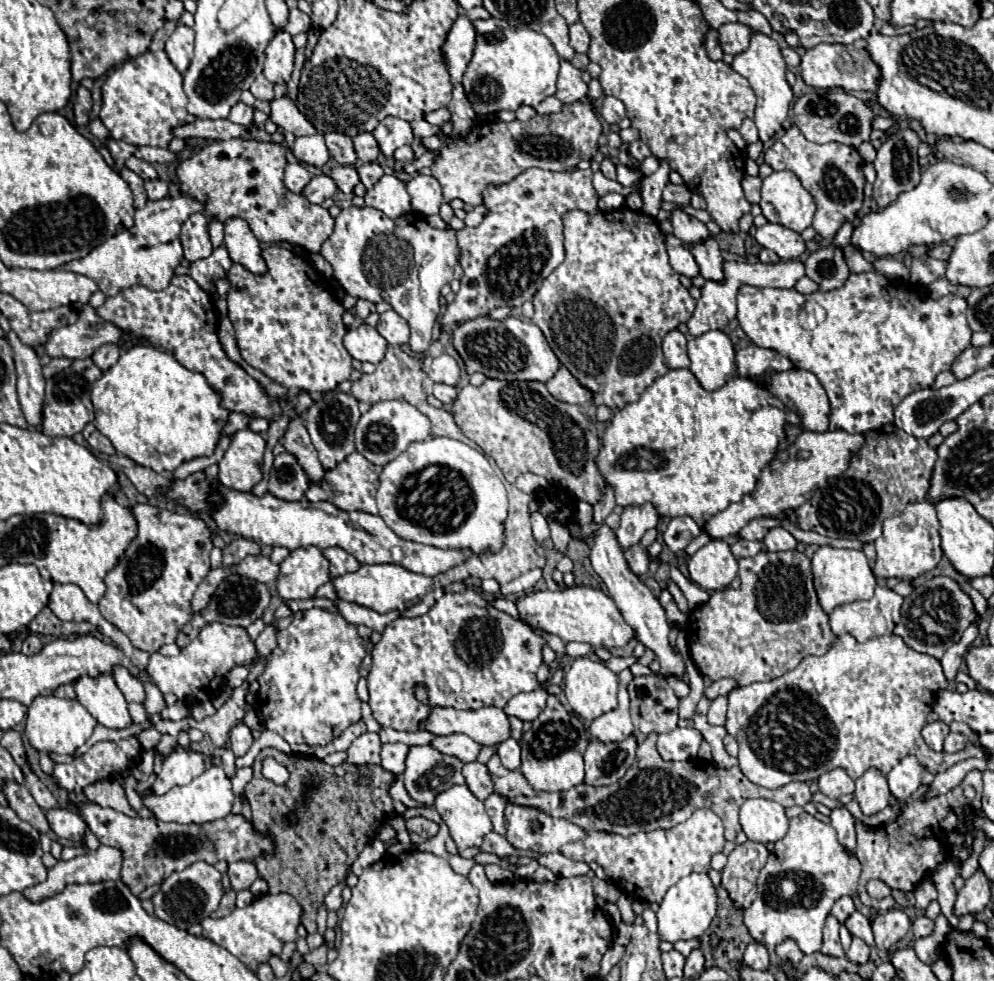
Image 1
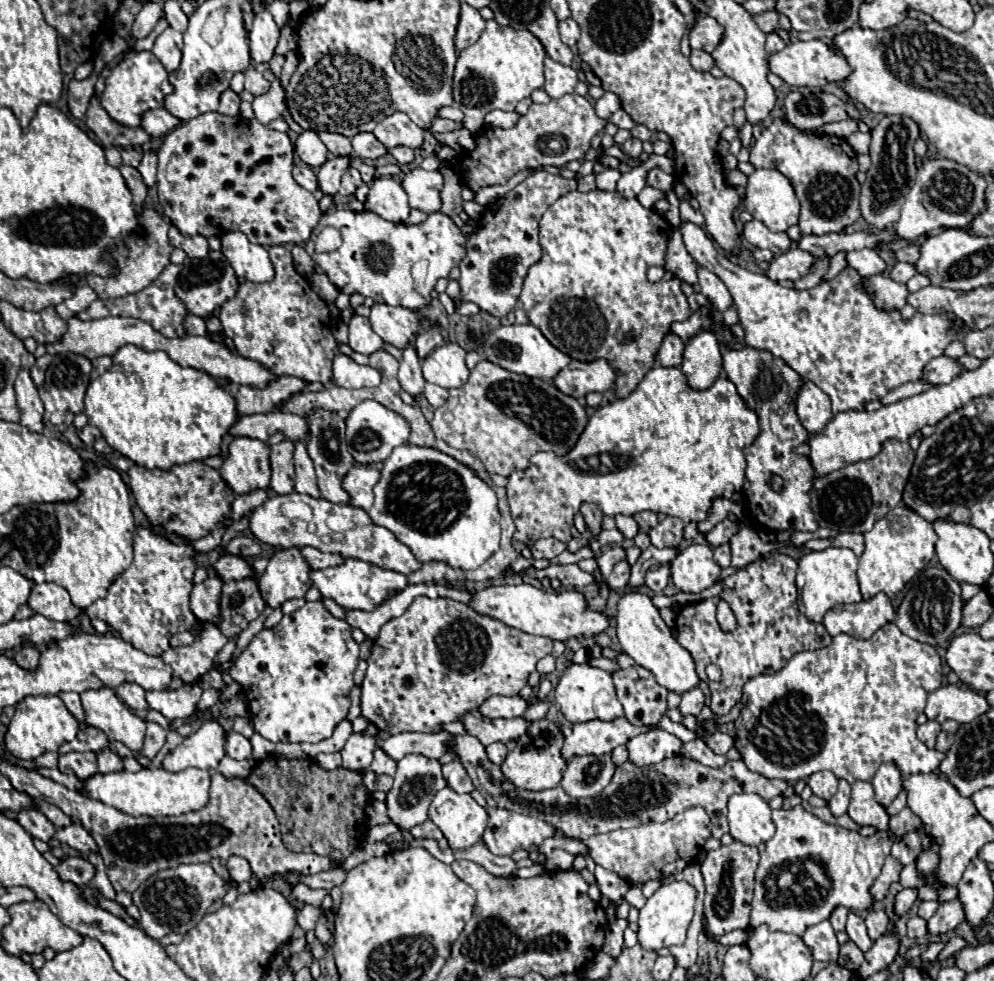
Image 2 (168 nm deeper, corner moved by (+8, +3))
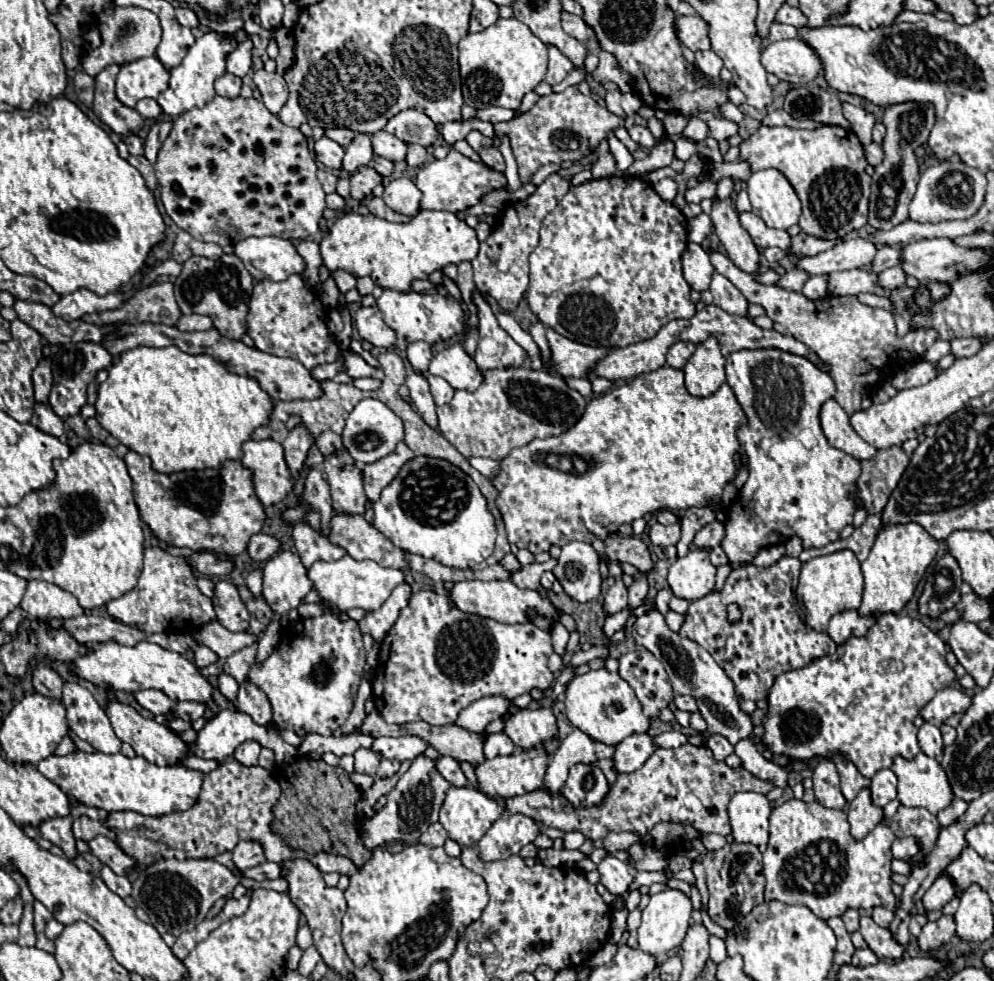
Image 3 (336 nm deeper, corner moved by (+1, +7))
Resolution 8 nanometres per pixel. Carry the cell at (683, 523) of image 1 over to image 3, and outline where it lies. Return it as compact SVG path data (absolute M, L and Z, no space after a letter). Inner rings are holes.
M677 518L675 524L669 524L669 526L663 526L659 522L655 522L651 528L649 528L649 538L653 544L657 546L671 546L671 544L677 544L681 536L681 518Z

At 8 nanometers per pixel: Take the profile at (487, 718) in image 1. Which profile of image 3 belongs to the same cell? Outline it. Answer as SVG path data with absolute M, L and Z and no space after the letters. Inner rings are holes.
M551 708L519 710L505 722L505 734L515 742L515 746L541 746L545 740L557 736L557 720Z

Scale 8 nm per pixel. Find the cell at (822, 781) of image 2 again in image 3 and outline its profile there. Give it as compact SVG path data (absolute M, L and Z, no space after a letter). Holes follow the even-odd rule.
M821 760L813 770L813 790L817 802L825 804L827 808L845 808L845 798L839 790L839 774L831 760Z

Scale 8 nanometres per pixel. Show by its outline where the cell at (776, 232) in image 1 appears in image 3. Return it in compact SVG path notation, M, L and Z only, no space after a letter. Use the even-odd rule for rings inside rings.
M741 212L739 220L741 220L741 226L753 238L753 242L755 242L755 246L759 250L761 248L769 248L769 246L777 246L781 250L787 250L791 246L791 236L787 234L787 230L769 228L757 214L753 214L753 212Z

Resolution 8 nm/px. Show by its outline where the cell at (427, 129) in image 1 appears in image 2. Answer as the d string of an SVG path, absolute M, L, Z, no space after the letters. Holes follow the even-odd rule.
M436 118L430 132L454 132L460 130L462 122L454 122L454 120L446 120L446 118Z

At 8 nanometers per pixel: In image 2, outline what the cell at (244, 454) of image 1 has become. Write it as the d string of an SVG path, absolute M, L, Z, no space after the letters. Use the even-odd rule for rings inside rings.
M236 438L218 470L234 494L270 488L270 446L254 438Z

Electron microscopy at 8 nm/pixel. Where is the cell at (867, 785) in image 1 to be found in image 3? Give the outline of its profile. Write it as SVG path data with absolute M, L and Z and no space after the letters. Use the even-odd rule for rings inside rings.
M863 788L849 804L849 824L853 838L865 838L883 820L883 808L871 800L871 790Z

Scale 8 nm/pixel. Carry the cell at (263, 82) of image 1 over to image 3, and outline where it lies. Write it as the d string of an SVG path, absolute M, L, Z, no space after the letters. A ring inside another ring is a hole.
M261 68L261 70L255 70L253 82L259 88L263 96L263 104L269 108L269 112L279 114L279 110L287 102L287 82L283 80L283 76Z

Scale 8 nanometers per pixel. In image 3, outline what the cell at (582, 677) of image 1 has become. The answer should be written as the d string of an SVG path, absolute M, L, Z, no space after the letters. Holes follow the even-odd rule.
M605 668L589 670L575 676L565 694L565 716L569 722L599 742L619 744L629 734L649 730L649 718L641 714L633 688L617 672L609 672Z

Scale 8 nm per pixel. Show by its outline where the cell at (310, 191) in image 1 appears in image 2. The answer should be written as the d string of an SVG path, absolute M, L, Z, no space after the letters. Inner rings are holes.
M334 156L326 164L322 164L320 170L318 170L320 190L324 194L336 194L338 188L340 188L340 178L348 168L350 168L348 156Z

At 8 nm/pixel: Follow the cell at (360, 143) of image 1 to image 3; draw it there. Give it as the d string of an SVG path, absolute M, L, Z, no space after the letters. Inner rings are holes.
M379 130L371 136L371 144L373 144L373 152L381 158L387 158L391 162L397 160L405 160L407 154L407 144L401 142L399 138L395 138L393 134L387 134L385 130Z

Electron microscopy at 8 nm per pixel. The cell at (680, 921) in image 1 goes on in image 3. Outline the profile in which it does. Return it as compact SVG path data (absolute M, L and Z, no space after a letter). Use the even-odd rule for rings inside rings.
M665 890L665 892L653 894L647 908L643 910L643 920L637 930L639 948L651 956L661 956L661 954L667 954L671 948L677 948L687 934L691 912L693 912L691 898L685 896L681 890Z

